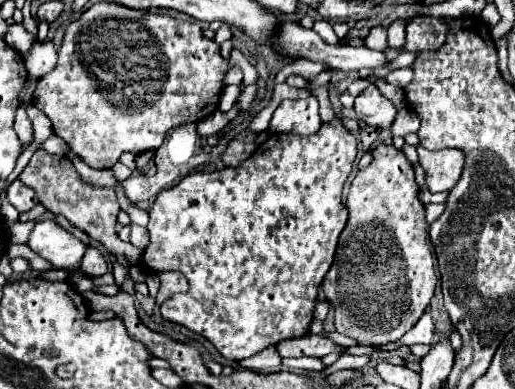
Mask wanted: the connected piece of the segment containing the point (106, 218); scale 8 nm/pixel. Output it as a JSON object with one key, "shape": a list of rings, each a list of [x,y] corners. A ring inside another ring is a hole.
{"shape":[[[39,148],[33,158],[29,160],[27,168],[21,172],[19,180],[27,186],[33,188],[39,202],[53,214],[61,214],[65,216],[73,226],[81,228],[85,234],[89,234],[91,238],[99,240],[107,250],[111,250],[117,258],[121,260],[131,260],[133,264],[139,266],[139,258],[141,258],[141,250],[133,248],[131,244],[125,244],[119,240],[117,232],[115,232],[115,224],[117,224],[117,214],[121,210],[117,196],[113,190],[107,188],[93,188],[89,184],[83,184],[71,164],[71,160],[67,156],[57,156],[57,154],[49,154],[43,148]]]}

